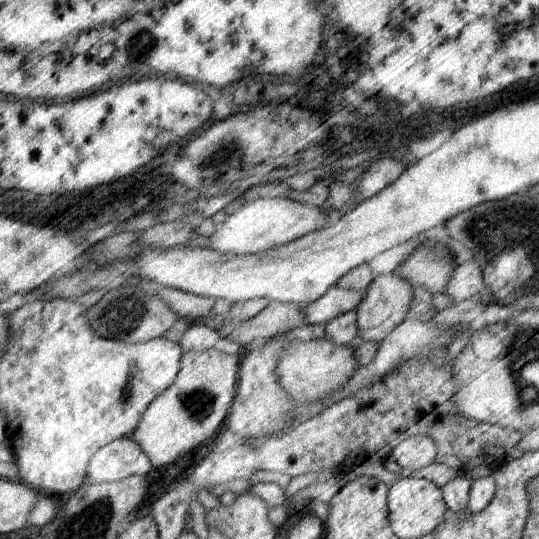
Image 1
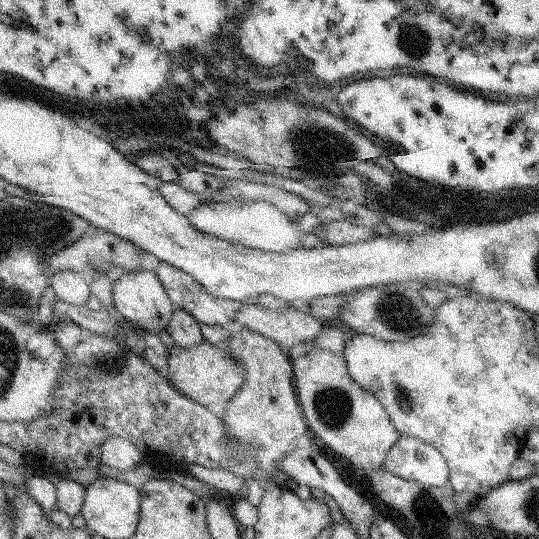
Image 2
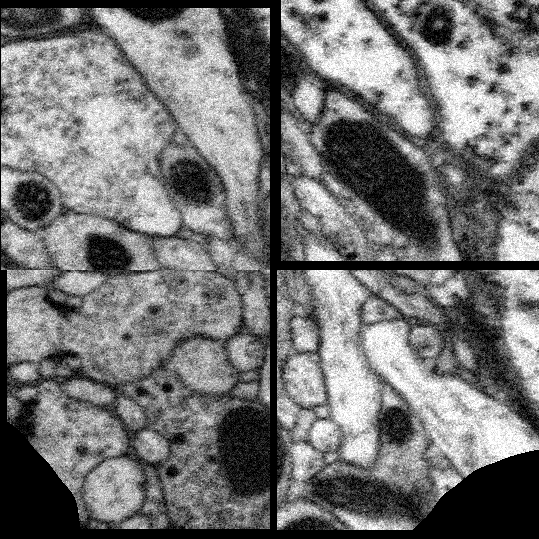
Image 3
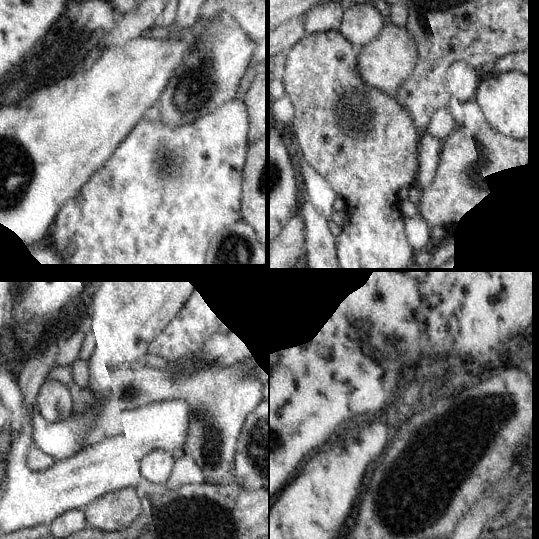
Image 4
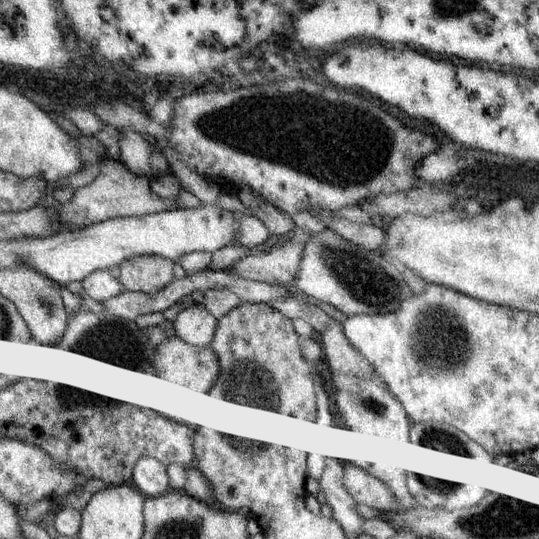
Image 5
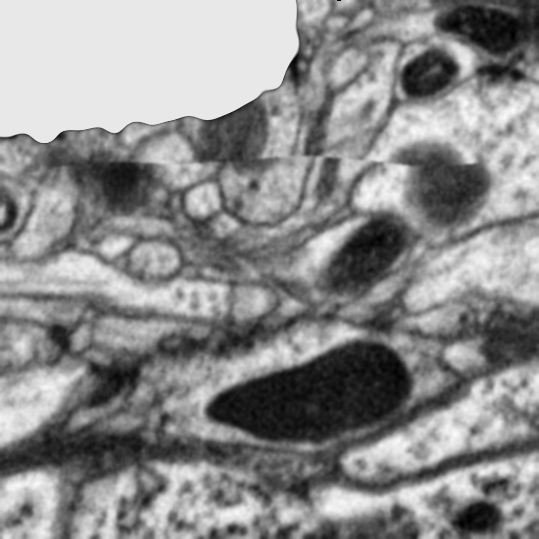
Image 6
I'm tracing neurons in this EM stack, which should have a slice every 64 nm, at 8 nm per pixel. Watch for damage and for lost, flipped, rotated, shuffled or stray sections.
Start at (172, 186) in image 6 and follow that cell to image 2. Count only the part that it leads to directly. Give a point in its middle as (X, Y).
(206, 375)

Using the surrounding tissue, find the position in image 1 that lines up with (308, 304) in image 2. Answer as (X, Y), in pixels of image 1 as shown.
(220, 303)

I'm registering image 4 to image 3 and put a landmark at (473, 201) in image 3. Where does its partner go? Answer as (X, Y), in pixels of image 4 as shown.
(441, 373)

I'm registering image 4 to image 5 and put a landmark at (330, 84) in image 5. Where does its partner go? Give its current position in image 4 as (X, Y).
(388, 438)

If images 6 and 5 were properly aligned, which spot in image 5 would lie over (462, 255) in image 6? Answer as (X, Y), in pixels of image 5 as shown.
(452, 269)

